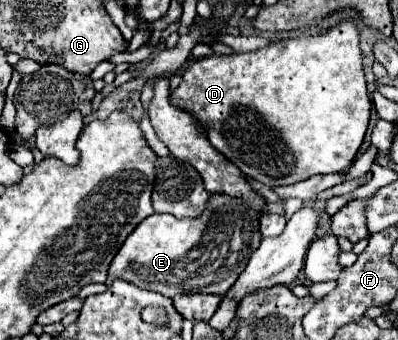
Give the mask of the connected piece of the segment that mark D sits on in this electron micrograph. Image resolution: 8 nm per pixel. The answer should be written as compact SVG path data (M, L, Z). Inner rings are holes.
M344 19L320 35L272 41L250 53L196 59L184 71L180 87L170 95L170 103L184 111L192 111L210 135L214 149L244 175L268 187L292 185L314 175L342 173L352 165L362 145L372 107L366 93L356 23L354 19Z

